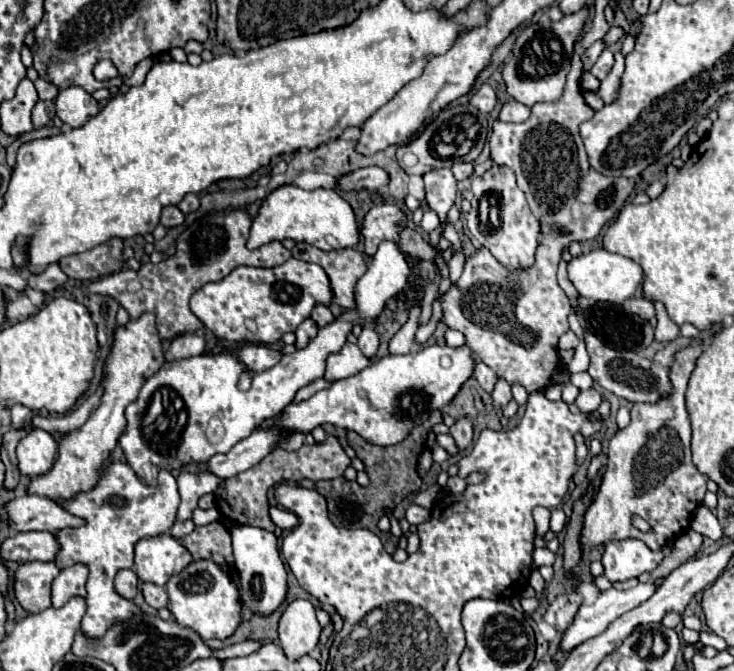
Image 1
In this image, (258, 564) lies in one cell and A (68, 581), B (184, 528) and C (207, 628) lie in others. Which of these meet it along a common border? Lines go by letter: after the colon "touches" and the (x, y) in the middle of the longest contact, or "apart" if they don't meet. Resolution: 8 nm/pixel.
A: apart
B: apart
C: touches (238, 590)

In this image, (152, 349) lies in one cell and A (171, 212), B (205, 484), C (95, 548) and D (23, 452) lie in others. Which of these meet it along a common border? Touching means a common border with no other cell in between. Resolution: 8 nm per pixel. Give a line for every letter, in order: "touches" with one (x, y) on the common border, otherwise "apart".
A: apart
B: apart
C: touches (89, 489)
D: touches (46, 472)

